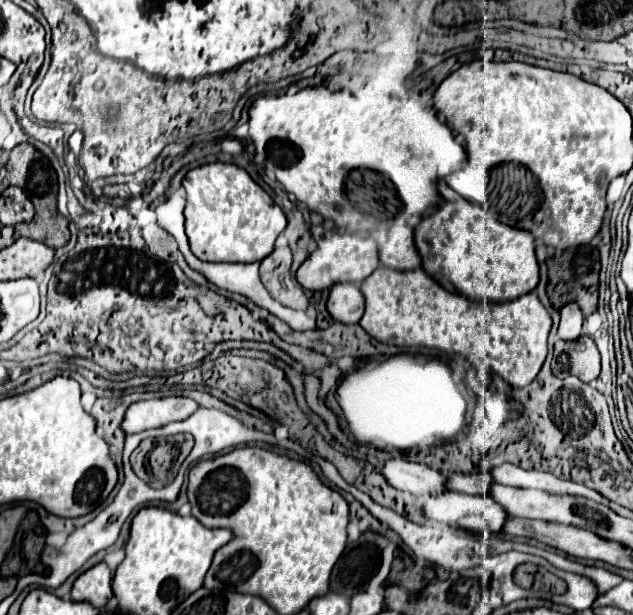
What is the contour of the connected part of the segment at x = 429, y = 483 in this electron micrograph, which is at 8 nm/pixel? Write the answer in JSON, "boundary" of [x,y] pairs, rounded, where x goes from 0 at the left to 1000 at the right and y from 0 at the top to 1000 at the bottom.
{"boundary":[[[619,745],[607,754],[603,771],[622,793],[645,797],[654,807],[689,807],[705,797],[701,774],[673,754]]]}

